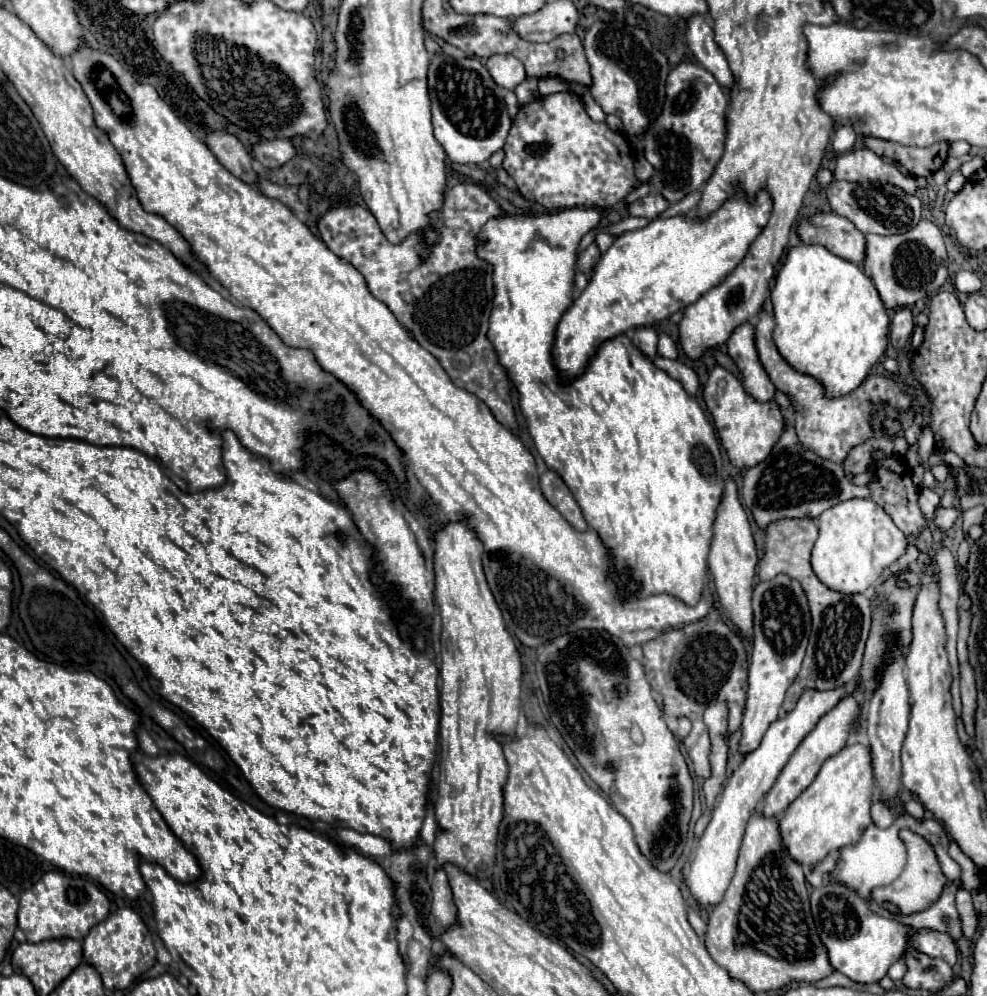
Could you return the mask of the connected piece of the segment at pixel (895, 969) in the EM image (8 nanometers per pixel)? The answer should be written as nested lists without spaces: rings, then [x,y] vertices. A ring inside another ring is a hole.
[[[899,958],[891,968],[889,968],[889,972],[887,972],[887,976],[891,978],[891,980],[901,980],[903,976],[905,976],[905,972],[907,972],[907,964],[905,964],[905,958]]]

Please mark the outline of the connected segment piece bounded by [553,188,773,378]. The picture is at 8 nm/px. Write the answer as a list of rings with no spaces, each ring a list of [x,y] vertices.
[[[737,188],[735,194],[729,200],[725,200],[725,204],[715,212],[711,212],[707,218],[691,218],[687,214],[657,218],[657,220],[651,220],[645,228],[625,232],[619,238],[615,238],[609,250],[597,262],[587,288],[563,314],[557,326],[553,358],[559,372],[565,378],[579,376],[589,364],[599,344],[603,344],[605,340],[617,334],[623,334],[629,328],[653,326],[653,322],[661,322],[669,318],[673,312],[687,308],[707,290],[721,284],[741,264],[751,242],[759,236],[759,232],[769,222],[771,210],[773,210],[773,200],[767,190],[761,190],[755,194],[755,198],[749,198],[743,188]]]

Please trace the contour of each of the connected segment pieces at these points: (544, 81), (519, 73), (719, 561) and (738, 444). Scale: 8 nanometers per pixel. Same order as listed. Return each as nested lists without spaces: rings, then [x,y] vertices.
[[[555,77],[542,78],[538,84],[538,91],[541,96],[547,96],[553,93],[568,90],[568,84]]]
[[[495,54],[487,60],[487,70],[491,72],[493,80],[503,86],[503,88],[515,88],[517,84],[521,84],[527,76],[525,76],[525,68],[521,64],[521,60],[517,60],[511,54]]]
[[[725,478],[723,498],[721,498],[721,504],[719,504],[715,520],[713,520],[713,538],[711,538],[707,562],[709,562],[709,570],[713,574],[713,580],[715,580],[719,604],[725,608],[727,616],[739,628],[739,632],[745,638],[751,638],[751,628],[753,628],[751,594],[753,594],[753,578],[755,578],[755,566],[757,566],[757,550],[755,550],[749,520],[739,502],[737,486],[735,486],[733,478]]]
[[[715,366],[711,370],[703,394],[705,394],[707,408],[713,414],[721,444],[729,454],[729,460],[737,468],[757,466],[761,460],[765,460],[769,456],[771,448],[781,438],[781,434],[785,432],[785,416],[783,416],[779,404],[777,402],[759,402],[753,396],[749,396],[745,392],[741,380],[735,378],[723,366]]]

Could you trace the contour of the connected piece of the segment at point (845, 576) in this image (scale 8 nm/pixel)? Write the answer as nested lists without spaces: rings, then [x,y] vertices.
[[[853,498],[819,516],[819,538],[813,546],[811,566],[817,578],[831,590],[855,594],[875,586],[885,570],[897,562],[909,546],[909,538],[893,524],[889,514],[873,500]]]

